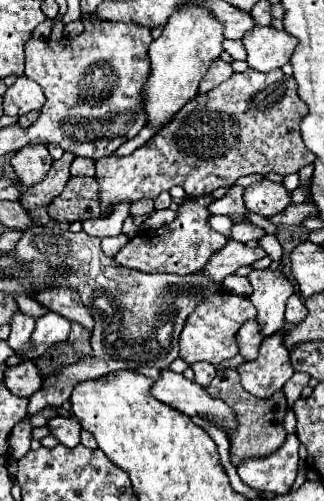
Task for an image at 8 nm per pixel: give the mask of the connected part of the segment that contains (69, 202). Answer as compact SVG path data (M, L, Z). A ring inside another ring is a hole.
M72 176L64 192L48 206L48 216L56 222L84 222L108 214L110 210L102 210L96 178L86 176Z

